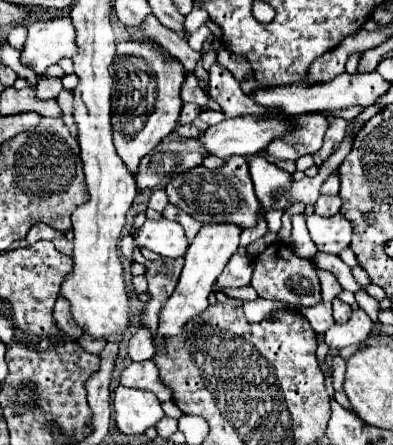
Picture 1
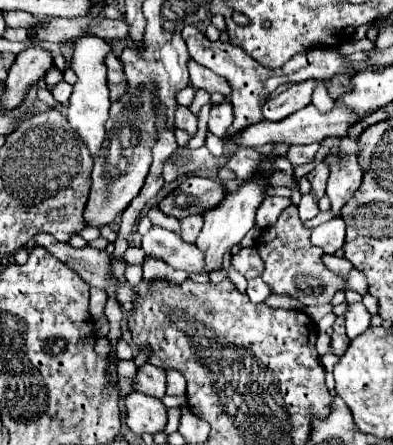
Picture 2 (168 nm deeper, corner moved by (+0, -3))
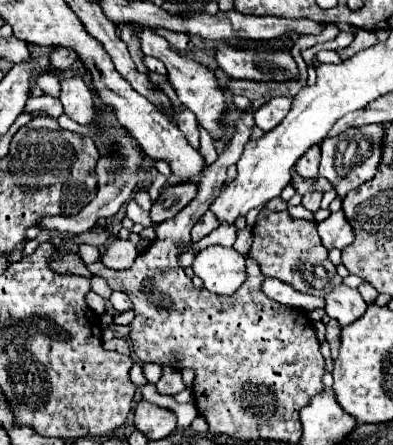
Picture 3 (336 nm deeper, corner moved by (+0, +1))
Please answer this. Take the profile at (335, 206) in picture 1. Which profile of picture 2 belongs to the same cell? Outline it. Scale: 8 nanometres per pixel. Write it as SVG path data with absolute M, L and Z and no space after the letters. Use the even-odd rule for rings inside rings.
M342 137L338 147L332 147L324 159L330 165L326 195L332 201L332 211L340 215L344 203L356 193L362 183L362 167L358 163L358 139Z

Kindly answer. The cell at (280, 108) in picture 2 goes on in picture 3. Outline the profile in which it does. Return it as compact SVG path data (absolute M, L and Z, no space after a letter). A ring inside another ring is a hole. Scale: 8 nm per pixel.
M272 97L268 103L264 103L264 105L254 113L256 125L258 125L262 131L274 129L274 127L280 125L282 119L288 115L290 105L292 105L292 99L290 99L290 97Z

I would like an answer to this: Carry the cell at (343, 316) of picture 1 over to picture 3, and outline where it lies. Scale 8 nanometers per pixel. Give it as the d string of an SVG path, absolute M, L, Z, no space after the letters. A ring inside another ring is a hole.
M330 319L330 323L326 325L326 339L328 339L330 347L332 347L332 359L336 359L338 349L340 349L340 331L342 331L340 323L334 321L334 319Z

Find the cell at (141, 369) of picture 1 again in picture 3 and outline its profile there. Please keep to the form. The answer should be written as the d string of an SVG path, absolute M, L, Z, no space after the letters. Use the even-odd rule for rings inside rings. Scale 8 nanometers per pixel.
M163 366L164 375L162 379L156 383L156 389L158 393L162 395L176 395L184 389L184 383L182 383L182 377L180 377L180 371L168 366Z

